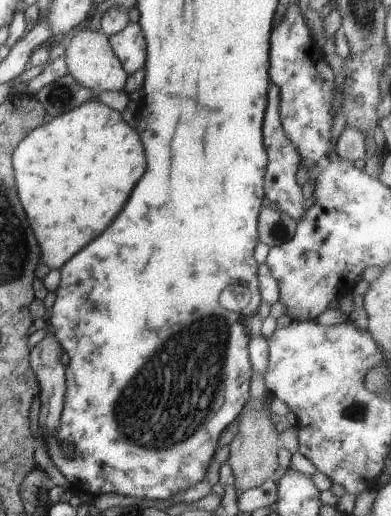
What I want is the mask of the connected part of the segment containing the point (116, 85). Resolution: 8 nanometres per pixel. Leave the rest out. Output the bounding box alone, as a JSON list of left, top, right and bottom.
[63,28,127,97]

